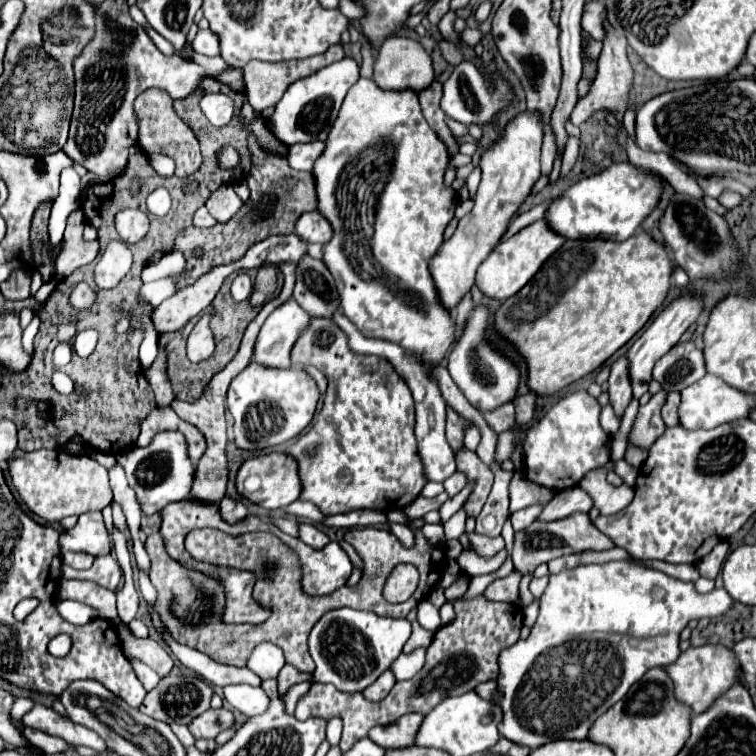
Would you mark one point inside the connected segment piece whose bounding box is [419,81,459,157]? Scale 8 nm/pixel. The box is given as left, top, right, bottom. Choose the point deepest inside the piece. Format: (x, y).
(429, 99)

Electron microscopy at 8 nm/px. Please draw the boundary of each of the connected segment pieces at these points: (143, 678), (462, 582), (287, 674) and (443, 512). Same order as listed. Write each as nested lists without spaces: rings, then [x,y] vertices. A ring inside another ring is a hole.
[[[131,661],[131,665],[133,665],[133,671],[137,673],[137,677],[139,677],[139,681],[143,683],[143,687],[147,689],[147,691],[151,691],[157,683],[159,683],[159,675],[155,673],[155,671],[151,671],[145,663],[139,663],[139,661]]]
[[[463,575],[461,579],[457,579],[449,589],[445,589],[445,597],[447,597],[447,601],[455,601],[455,599],[459,599],[459,597],[463,597],[463,593],[467,591],[467,585],[469,583],[469,579]]]
[[[285,665],[277,677],[279,681],[279,693],[285,693],[291,685],[301,683],[301,681],[313,681],[313,673],[301,673],[291,665]]]
[[[465,485],[465,489],[459,493],[459,495],[455,495],[455,497],[451,497],[441,509],[439,509],[439,515],[441,515],[441,521],[447,521],[451,515],[455,515],[459,509],[461,509],[461,505],[465,503],[465,499],[467,499],[467,495],[469,495],[469,485]]]

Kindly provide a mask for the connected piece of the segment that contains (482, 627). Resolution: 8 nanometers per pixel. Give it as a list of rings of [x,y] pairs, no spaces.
[[[481,595],[473,599],[459,599],[453,603],[453,607],[455,619],[449,625],[439,627],[439,631],[433,635],[433,641],[427,647],[427,661],[423,669],[413,679],[397,681],[383,701],[375,703],[365,699],[361,693],[343,693],[333,685],[313,683],[305,699],[299,701],[295,717],[299,721],[309,717],[321,717],[325,721],[341,717],[343,735],[339,747],[345,753],[353,747],[355,741],[369,737],[369,729],[377,725],[389,725],[401,715],[413,711],[427,715],[443,699],[451,695],[463,695],[483,681],[497,679],[499,653],[519,641],[519,631],[523,627],[523,609],[511,603],[487,601]]]

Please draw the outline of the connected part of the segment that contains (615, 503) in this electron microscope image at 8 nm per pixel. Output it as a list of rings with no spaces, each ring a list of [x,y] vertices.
[[[605,469],[589,471],[581,481],[579,487],[587,491],[593,499],[593,507],[599,511],[621,511],[633,501],[633,489],[627,485],[613,487],[605,481]]]

